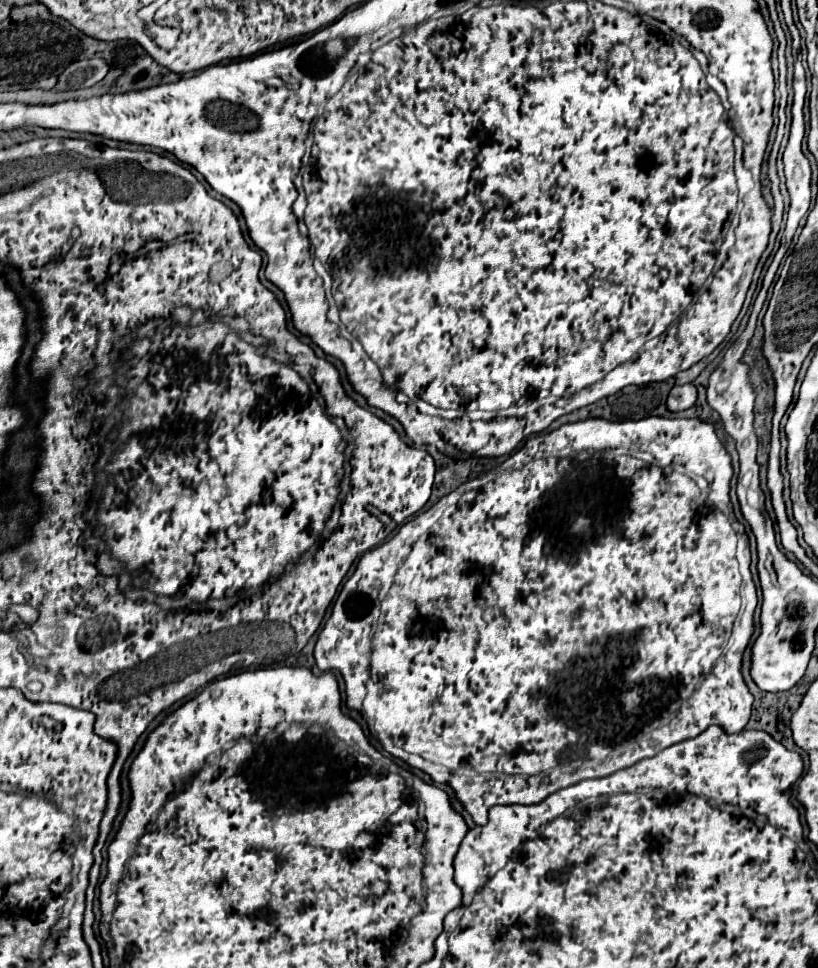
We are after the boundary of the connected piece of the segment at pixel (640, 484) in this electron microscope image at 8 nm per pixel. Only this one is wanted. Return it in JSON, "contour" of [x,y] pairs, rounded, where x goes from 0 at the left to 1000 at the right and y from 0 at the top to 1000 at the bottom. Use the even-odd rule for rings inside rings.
{"contour":[[[793,430],[779,436],[776,434],[747,436],[737,432],[718,432],[705,438],[703,436],[688,438],[676,446],[652,450],[642,457],[637,465],[632,465],[612,481],[586,492],[583,496],[564,500],[559,506],[546,510],[544,517],[549,517],[549,521],[539,525],[537,535],[534,535],[537,523],[529,523],[527,527],[493,541],[485,554],[480,554],[468,564],[449,570],[439,579],[434,589],[436,595],[429,595],[419,603],[412,616],[412,622],[407,624],[407,632],[397,643],[395,651],[390,653],[390,659],[383,671],[388,690],[392,694],[405,694],[405,692],[417,694],[422,702],[423,716],[427,719],[424,731],[441,736],[454,758],[461,761],[468,774],[482,783],[490,784],[500,791],[524,800],[532,810],[551,812],[559,826],[566,831],[566,835],[573,839],[573,843],[583,853],[593,853],[598,835],[608,831],[612,833],[659,831],[661,826],[683,818],[686,814],[693,814],[710,806],[740,804],[754,795],[779,789],[786,783],[796,783],[823,769],[830,769],[830,764],[847,762],[862,756],[862,752],[872,748],[881,748],[881,752],[886,752],[886,756],[891,758],[906,756],[916,746],[918,727],[921,727],[921,719],[916,717],[908,705],[906,680],[921,653],[921,632],[925,626],[925,612],[916,590],[918,572],[914,554],[910,542],[902,539],[897,532],[891,512],[894,494],[896,494],[896,479],[894,479],[891,467],[884,463],[879,452],[874,452],[874,440],[855,432],[833,434],[833,432]],[[449,581],[461,581],[463,585],[461,597],[466,599],[466,601],[461,599],[461,638],[463,640],[461,640],[458,655],[456,655],[456,649],[449,649],[449,616],[441,616],[444,612],[449,612],[449,603],[444,603],[444,599],[449,599]],[[466,612],[471,612],[471,620],[463,620]],[[867,692],[869,696],[857,705],[857,709],[847,715],[842,723],[828,721],[823,729],[808,731],[808,723],[811,723],[808,717],[828,717],[830,707],[855,705]],[[749,764],[764,764],[764,769],[749,773]],[[568,789],[573,789],[576,793],[571,791],[568,795],[561,795]]]}

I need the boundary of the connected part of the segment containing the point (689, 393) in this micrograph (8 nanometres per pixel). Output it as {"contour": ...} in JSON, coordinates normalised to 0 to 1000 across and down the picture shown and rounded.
{"contour":[[[847,397],[823,399],[818,405],[818,411],[815,411],[815,419],[818,419],[818,424],[830,426],[830,424],[845,421],[850,417],[850,413],[852,413],[852,401]]]}

